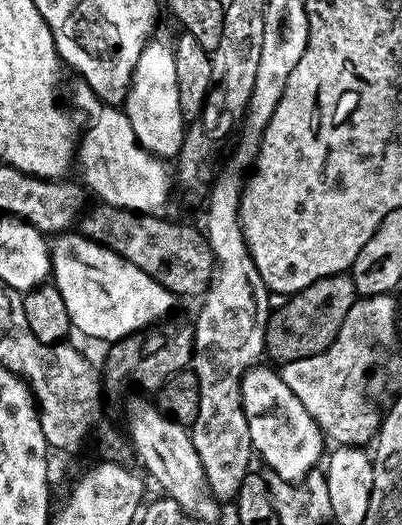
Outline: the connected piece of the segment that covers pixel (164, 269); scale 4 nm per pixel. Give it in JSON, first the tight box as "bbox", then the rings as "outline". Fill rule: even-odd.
{"bbox":[78,205,213,297],"outline":[[[106,205],[95,206],[97,207],[91,212],[88,210],[78,220],[78,234],[125,257],[125,261],[137,265],[141,273],[149,273],[149,277],[156,279],[162,287],[169,289],[177,297],[199,297],[211,286],[213,256],[211,247],[200,232],[198,235],[191,227],[170,223],[169,220],[162,219],[164,216],[159,213],[126,211]]]}

